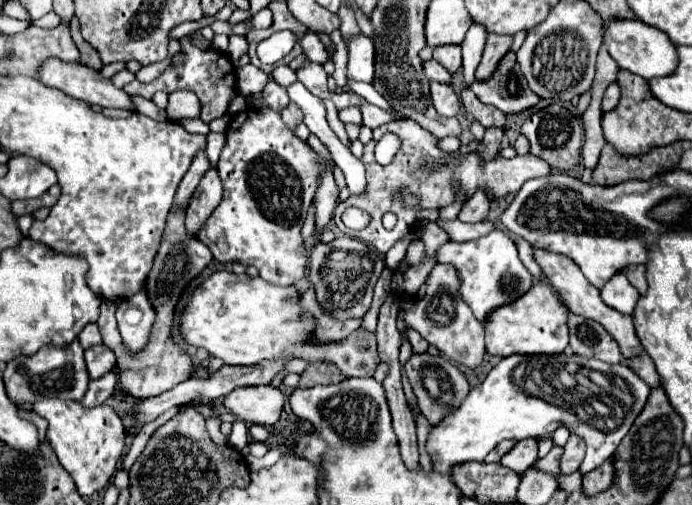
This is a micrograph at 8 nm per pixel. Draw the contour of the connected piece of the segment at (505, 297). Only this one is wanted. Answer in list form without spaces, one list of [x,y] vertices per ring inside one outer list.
[[[499,230],[489,232],[487,236],[481,236],[473,242],[447,242],[439,248],[437,260],[443,264],[451,264],[457,270],[459,282],[461,282],[461,300],[473,310],[475,318],[485,324],[489,314],[497,310],[499,306],[511,304],[513,300],[521,298],[529,288],[533,276],[527,272],[527,268],[521,264],[517,256],[515,242]]]

